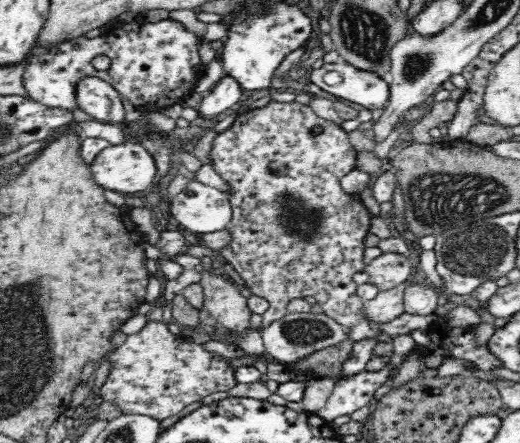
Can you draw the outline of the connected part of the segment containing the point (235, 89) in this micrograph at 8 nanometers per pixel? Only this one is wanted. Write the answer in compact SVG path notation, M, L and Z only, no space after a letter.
M227 74L204 95L197 110L203 118L220 118L233 111L243 98L242 85Z

